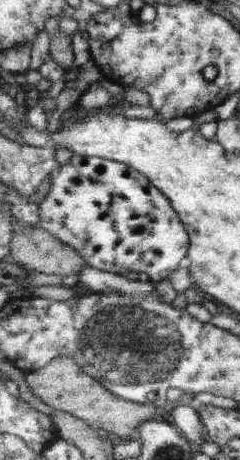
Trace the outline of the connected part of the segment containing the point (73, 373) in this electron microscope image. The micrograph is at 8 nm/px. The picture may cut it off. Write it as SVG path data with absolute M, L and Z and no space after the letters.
M66 356L54 358L42 370L25 372L25 380L31 392L52 410L73 414L95 429L115 434L126 441L136 439L138 428L156 414L156 406L152 404L140 404L114 395L98 378L82 371L72 358Z

